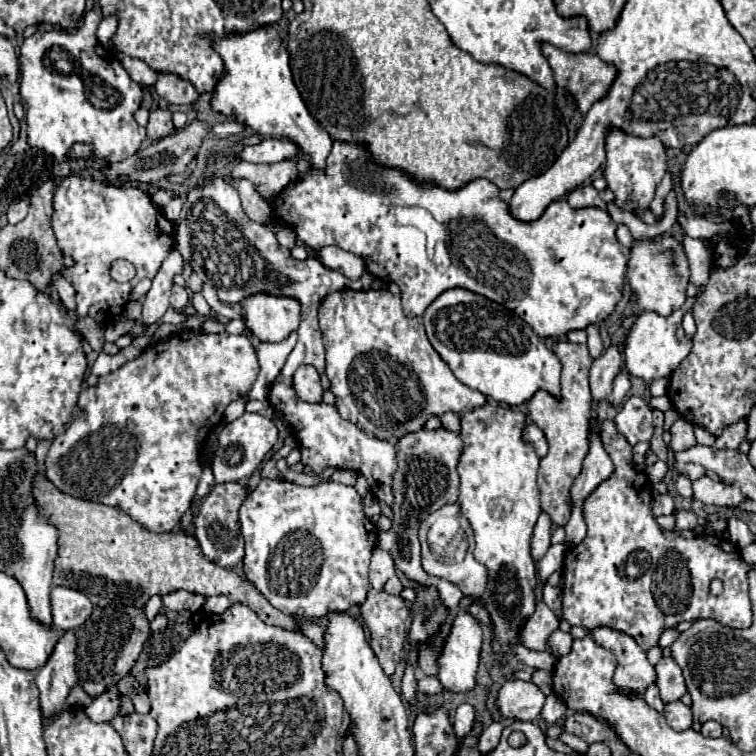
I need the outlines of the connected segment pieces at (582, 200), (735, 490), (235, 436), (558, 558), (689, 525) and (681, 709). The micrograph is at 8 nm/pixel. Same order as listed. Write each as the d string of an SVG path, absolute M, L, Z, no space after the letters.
M592 184L586 186L578 186L568 194L568 204L572 208L586 208L586 206L598 206L598 208L606 208L606 202L600 198L598 190Z
M700 476L698 480L694 480L692 490L694 490L694 498L714 506L736 506L746 500L746 496L742 496L738 486L726 486L722 482L714 482L708 476Z
M242 414L234 422L226 424L218 434L218 448L212 458L212 472L218 484L222 482L248 482L252 472L264 460L264 456L272 450L278 440L276 424L260 414Z
M552 544L550 550L546 552L546 556L538 562L538 576L540 576L542 582L546 582L552 572L562 568L564 550L566 550L566 544Z
M676 510L676 528L694 530L698 526L698 518L690 510Z
M676 700L676 702L668 702L664 706L664 718L668 720L668 724L674 728L674 730L686 730L692 726L692 710L690 706L682 704L682 700Z

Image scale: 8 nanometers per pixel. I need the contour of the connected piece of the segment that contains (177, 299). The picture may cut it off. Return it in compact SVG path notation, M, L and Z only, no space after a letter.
M174 286L172 288L172 296L170 296L170 306L178 314L182 314L184 308L186 308L186 304L188 304L188 290L186 288L180 288L180 286Z

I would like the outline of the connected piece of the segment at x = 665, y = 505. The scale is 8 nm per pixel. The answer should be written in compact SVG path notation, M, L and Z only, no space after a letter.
M660 494L654 498L654 514L662 516L662 514L672 514L674 512L674 500L668 494Z

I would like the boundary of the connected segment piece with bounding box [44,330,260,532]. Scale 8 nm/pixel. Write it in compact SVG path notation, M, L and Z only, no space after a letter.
M188 330L188 332L178 332L178 334L170 336L168 340L156 342L156 344L148 346L138 358L122 364L118 370L114 370L114 372L110 372L106 376L100 376L98 386L82 390L78 406L84 410L84 414L78 420L74 420L64 434L60 434L60 436L56 436L52 440L48 456L44 460L46 478L64 494L70 494L70 496L80 498L80 500L100 502L100 504L114 506L114 508L122 510L124 514L128 514L132 520L136 520L142 528L146 528L150 532L172 532L178 526L182 514L190 508L192 498L196 494L198 480L202 476L200 446L204 444L204 440L208 438L212 428L216 428L222 422L226 406L252 390L252 384L256 382L258 372L260 372L260 366L258 366L258 358L256 358L254 346L252 346L250 338L244 336L244 334L230 336L230 334L224 334L224 332L222 334L206 334L206 332L198 332L198 330Z

